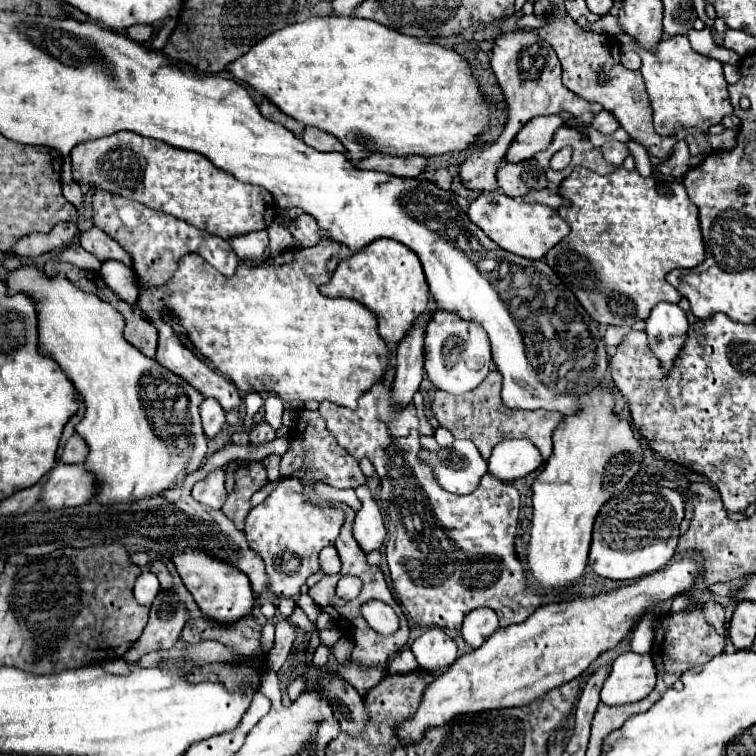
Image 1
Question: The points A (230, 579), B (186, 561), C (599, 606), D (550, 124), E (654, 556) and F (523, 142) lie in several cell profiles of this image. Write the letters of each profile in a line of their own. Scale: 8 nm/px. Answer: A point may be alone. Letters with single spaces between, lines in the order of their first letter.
A B
C
D F
E

